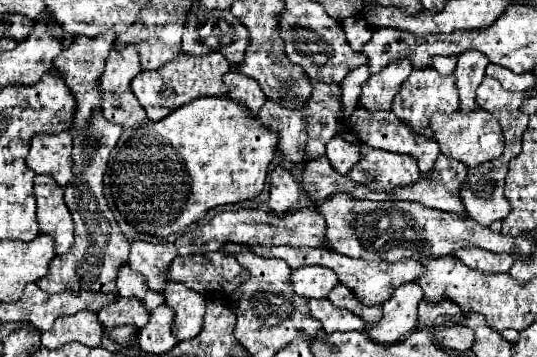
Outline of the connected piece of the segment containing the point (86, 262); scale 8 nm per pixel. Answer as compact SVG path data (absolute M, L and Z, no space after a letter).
M95 109L93 117L91 117L91 125L87 127L87 133L75 133L75 129L71 129L71 135L73 135L73 153L71 153L71 159L73 159L73 179L71 179L71 185L67 185L67 189L65 189L65 205L69 207L69 211L73 215L73 221L75 221L75 243L73 243L73 247L67 253L57 255L51 261L47 277L43 277L37 283L37 287L41 291L45 291L45 293L63 293L67 289L71 289L73 293L77 293L79 289L81 291L99 291L99 293L115 293L117 291L115 289L115 277L117 277L119 267L129 257L129 241L119 231L119 227L117 227L117 223L113 219L113 213L111 213L111 209L109 209L109 205L105 201L103 175L105 175L109 153L117 145L121 131L123 131L123 127L111 125L101 115L101 109Z

